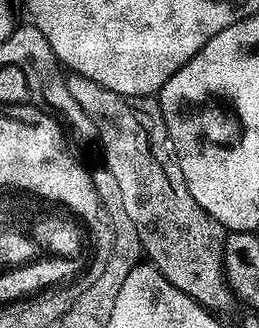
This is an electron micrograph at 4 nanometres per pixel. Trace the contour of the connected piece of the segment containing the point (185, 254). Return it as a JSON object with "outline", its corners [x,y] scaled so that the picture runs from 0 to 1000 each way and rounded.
{"outline":[[[309,232],[270,247],[263,259],[274,293],[332,335],[332,348],[359,372],[382,354],[429,354],[436,372],[452,372],[459,390],[475,390],[475,396],[375,396],[375,402],[398,402],[382,442],[405,454],[402,515],[429,537],[444,537],[444,561],[459,561],[459,585],[475,585],[475,634],[490,646],[490,662],[506,668],[506,683],[521,683],[521,707],[537,707],[556,784],[591,802],[591,814],[649,860],[676,866],[691,890],[737,902],[737,915],[764,921],[784,942],[811,951],[892,942],[907,933],[907,899],[869,854],[869,808],[861,805],[876,704],[795,640],[768,634],[768,622],[753,622],[753,598],[722,585],[722,561],[699,527],[672,527],[664,555],[649,524],[622,509],[622,494],[591,460],[591,418],[602,409],[641,405],[610,302],[564,293],[502,305],[479,287],[429,280],[429,268],[398,268],[378,250],[355,250],[347,238]]]}

